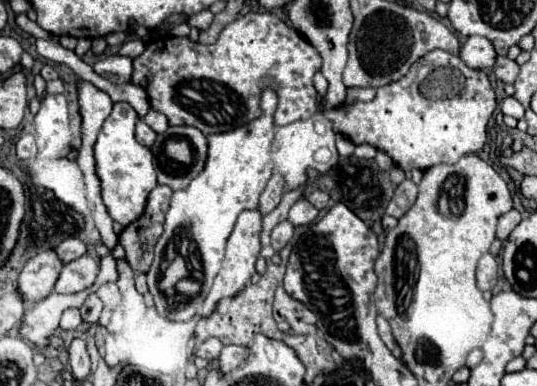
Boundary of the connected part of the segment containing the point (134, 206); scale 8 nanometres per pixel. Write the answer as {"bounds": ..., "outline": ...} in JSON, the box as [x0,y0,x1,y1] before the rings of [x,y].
{"bounds":[95,103,157,227],"outline":[[[113,103],[113,111],[105,119],[95,143],[97,175],[103,183],[105,207],[109,207],[109,215],[113,215],[113,219],[123,227],[141,217],[141,211],[145,211],[145,199],[157,185],[151,147],[145,147],[135,139],[137,119],[139,115],[129,103]]]}

